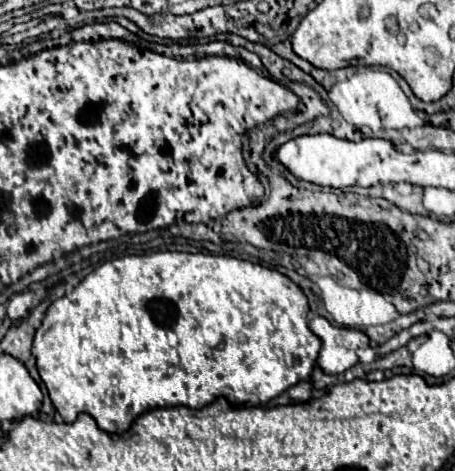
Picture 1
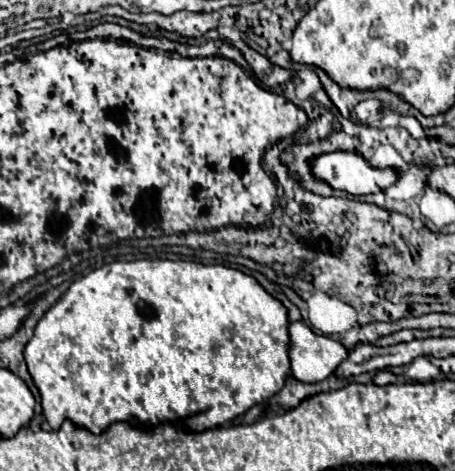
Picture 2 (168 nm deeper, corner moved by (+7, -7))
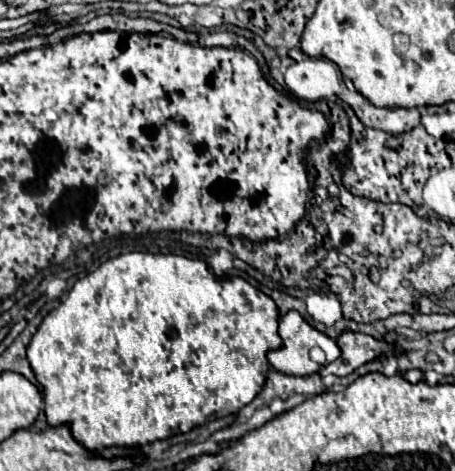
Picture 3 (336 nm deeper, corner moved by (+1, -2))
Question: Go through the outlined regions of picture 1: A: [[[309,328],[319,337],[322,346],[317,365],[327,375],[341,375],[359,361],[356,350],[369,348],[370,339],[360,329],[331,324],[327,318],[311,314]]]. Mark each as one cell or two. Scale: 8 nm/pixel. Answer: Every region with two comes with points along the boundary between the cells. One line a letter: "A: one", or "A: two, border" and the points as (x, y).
A: one

